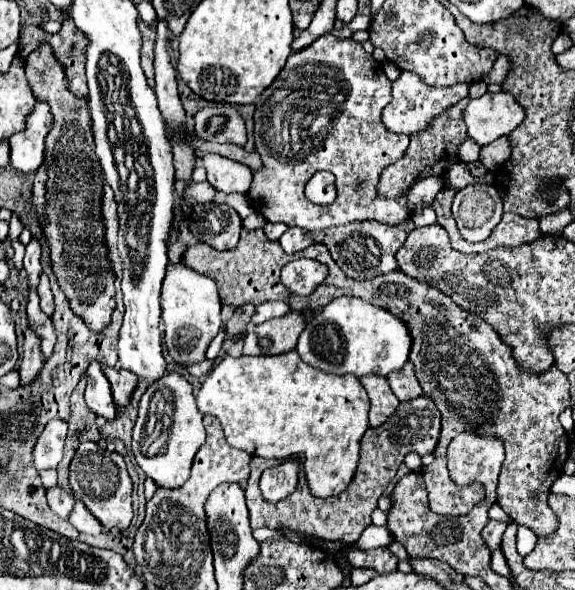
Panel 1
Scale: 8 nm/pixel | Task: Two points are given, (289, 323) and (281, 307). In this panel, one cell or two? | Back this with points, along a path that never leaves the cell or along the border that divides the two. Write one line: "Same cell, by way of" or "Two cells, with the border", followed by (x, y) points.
Two cells, with the border (250, 324), (263, 324), (264, 322), (273, 320), (274, 318), (284, 316), (284, 314), (287, 314), (291, 310)

